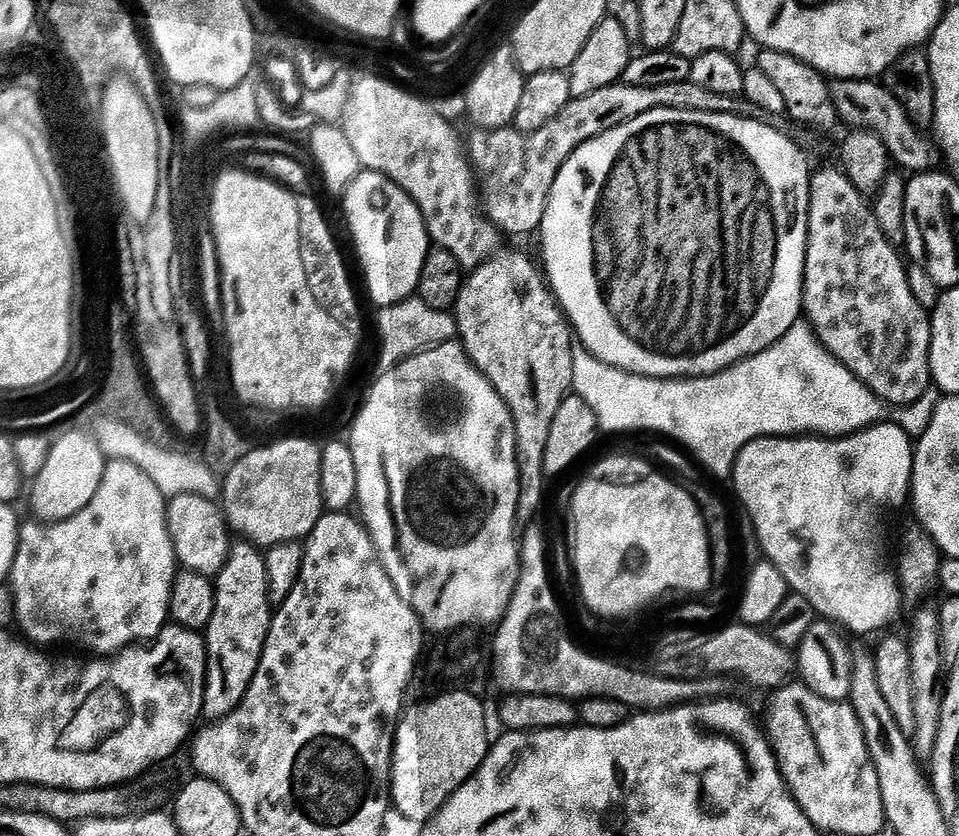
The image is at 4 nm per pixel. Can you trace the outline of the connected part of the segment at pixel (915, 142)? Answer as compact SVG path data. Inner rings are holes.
M833 79L830 84L832 100L836 103L836 110L841 121L849 120L849 125L864 126L869 124L873 131L879 132L888 147L888 155L893 161L901 164L901 169L909 168L909 173L919 174L939 169L942 164L942 148L931 135L927 136L925 129L918 125L908 116L906 110L900 105L900 100L892 92L885 88L883 83L871 80L837 80Z

